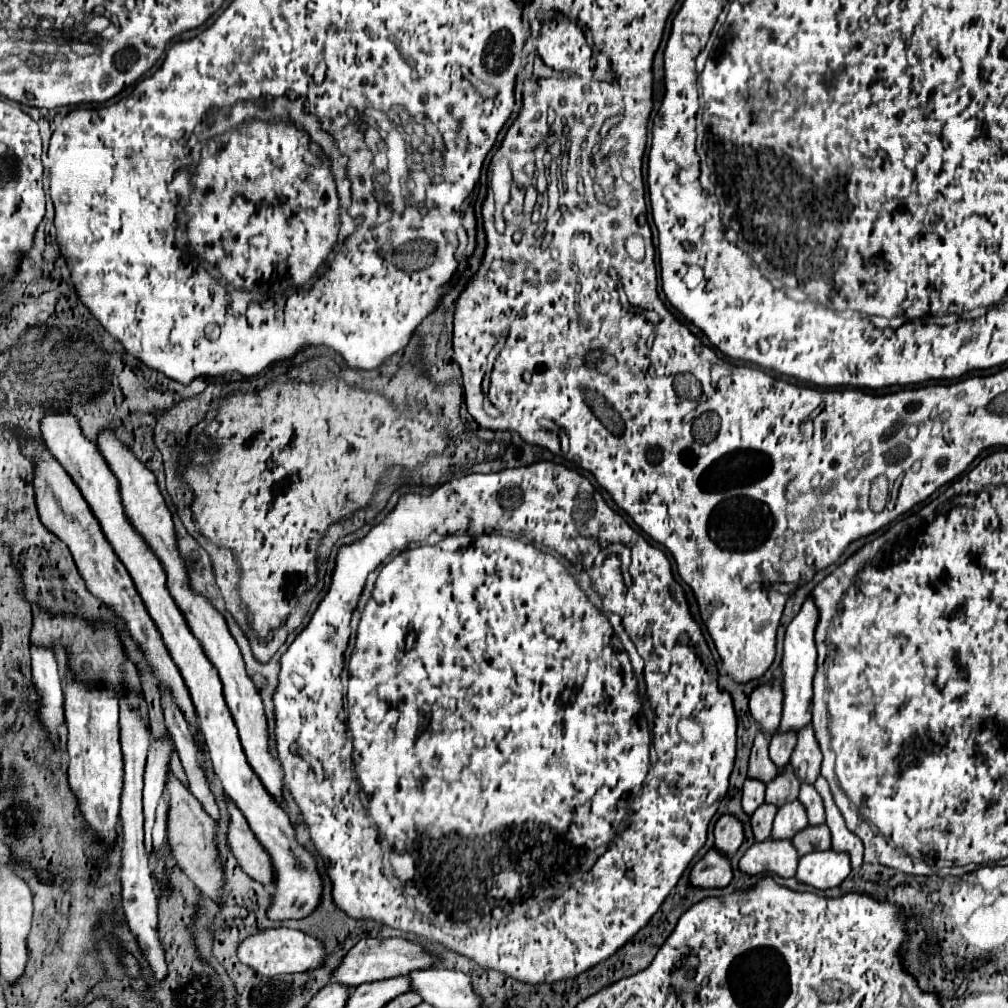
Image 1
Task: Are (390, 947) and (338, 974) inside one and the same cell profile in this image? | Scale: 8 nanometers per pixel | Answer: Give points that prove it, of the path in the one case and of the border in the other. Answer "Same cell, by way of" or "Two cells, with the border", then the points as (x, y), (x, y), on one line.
Same cell, by way of (354, 979)

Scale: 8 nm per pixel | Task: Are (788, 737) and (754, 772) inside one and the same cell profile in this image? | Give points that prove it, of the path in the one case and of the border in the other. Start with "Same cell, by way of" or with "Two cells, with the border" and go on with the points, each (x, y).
Two cells, with the border (770, 735), (769, 756), (771, 757), (771, 760), (777, 765), (777, 768), (779, 770)

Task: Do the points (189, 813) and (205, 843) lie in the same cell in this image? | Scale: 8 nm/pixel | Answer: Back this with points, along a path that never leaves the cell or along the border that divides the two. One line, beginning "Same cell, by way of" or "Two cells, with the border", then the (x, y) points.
Same cell, by way of (189, 830)

